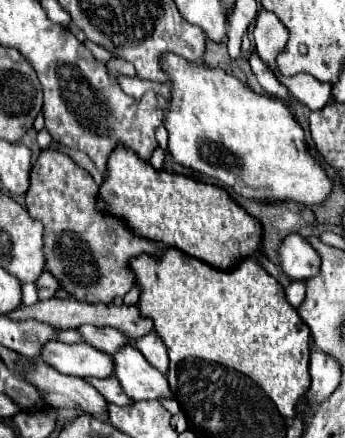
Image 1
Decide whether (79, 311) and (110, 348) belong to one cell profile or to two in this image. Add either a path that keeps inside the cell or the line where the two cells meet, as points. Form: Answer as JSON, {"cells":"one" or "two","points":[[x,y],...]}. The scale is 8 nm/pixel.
{"cells":"two","points":[[78,329],[85,324],[116,328],[133,342]]}

